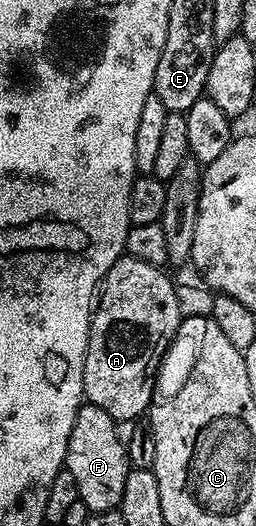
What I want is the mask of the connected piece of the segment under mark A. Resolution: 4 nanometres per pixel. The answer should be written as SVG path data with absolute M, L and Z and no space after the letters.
M122 254L111 266L111 270L107 270L100 285L93 323L89 325L89 341L83 366L83 390L84 399L99 406L99 410L107 410L112 420L136 421L144 417L154 403L153 379L157 376L157 367L183 323L179 299L176 298L178 285L167 273L165 268L157 268L151 262Z

